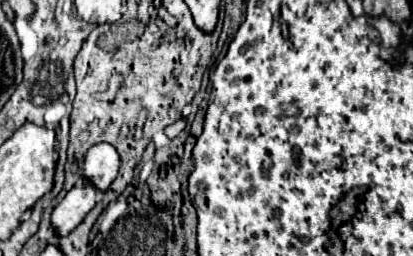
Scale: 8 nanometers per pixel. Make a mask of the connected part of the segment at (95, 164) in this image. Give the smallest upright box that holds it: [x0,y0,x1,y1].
[83,144,119,192]

